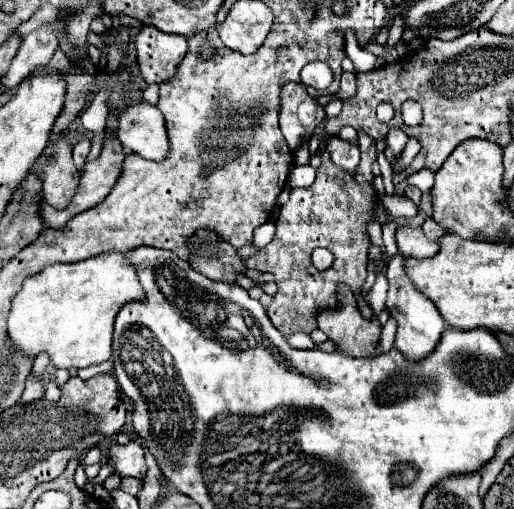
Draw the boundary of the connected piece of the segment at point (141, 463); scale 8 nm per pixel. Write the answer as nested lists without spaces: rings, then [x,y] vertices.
[[[130,441],[128,445],[112,445],[108,451],[108,459],[114,461],[114,471],[120,477],[146,477],[146,455],[138,441]]]

